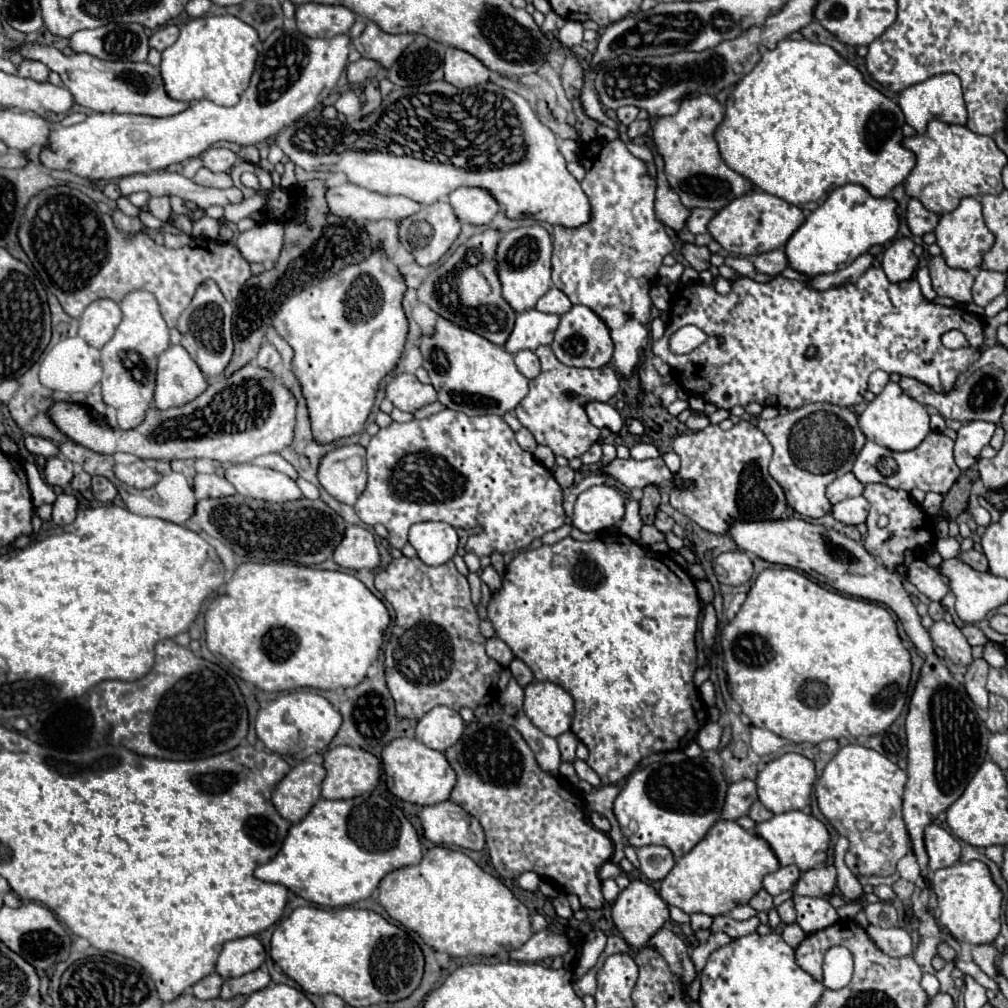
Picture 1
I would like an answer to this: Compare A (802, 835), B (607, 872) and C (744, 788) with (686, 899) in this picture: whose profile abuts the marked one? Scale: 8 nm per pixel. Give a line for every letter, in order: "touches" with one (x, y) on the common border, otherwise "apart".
A: touches (768, 845)
B: apart
C: touches (727, 819)

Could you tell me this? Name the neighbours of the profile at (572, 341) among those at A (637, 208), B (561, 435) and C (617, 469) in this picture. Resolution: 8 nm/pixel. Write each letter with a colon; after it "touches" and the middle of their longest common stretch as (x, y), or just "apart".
A: touches (603, 322)
B: touches (574, 366)
C: apart

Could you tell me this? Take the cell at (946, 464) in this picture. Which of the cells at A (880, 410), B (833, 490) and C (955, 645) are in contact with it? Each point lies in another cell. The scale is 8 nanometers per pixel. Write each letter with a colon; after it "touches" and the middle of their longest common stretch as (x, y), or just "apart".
A: touches (899, 450)
B: touches (856, 478)
C: apart

